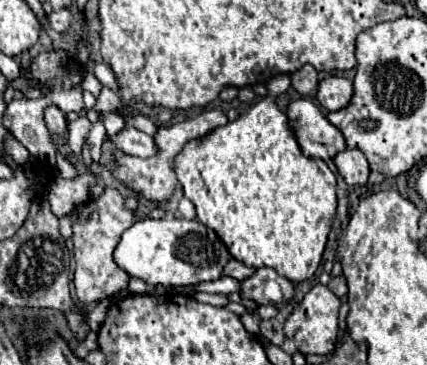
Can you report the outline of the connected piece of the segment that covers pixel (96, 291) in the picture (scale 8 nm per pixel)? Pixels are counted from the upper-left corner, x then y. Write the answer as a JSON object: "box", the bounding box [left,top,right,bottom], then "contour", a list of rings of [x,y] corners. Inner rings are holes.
{"box":[73,187,135,305],"contour":[[[105,187],[103,195],[95,201],[89,201],[87,207],[81,211],[79,219],[73,223],[73,243],[75,243],[75,275],[73,275],[73,285],[75,293],[81,303],[91,305],[101,299],[113,297],[117,291],[127,287],[129,275],[123,273],[115,261],[113,261],[113,249],[119,243],[121,235],[125,229],[129,229],[135,223],[133,213],[125,209],[125,199],[121,197],[119,191]],[[93,209],[93,213],[87,215],[87,211]]]}

